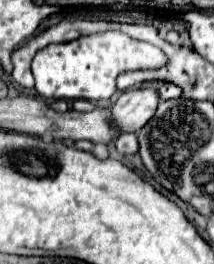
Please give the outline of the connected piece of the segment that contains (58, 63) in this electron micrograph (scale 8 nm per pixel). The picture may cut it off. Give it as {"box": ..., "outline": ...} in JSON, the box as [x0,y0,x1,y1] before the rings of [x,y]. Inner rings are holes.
{"box":[34,31,168,99],"outline":[[[120,31],[84,35],[76,41],[46,45],[34,57],[36,91],[52,99],[110,99],[116,93],[116,77],[126,71],[158,69],[168,63],[162,49],[152,43],[135,40]]]}

